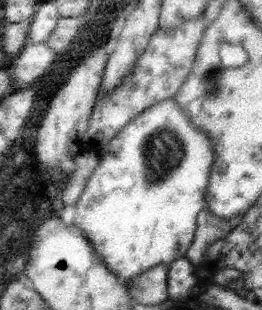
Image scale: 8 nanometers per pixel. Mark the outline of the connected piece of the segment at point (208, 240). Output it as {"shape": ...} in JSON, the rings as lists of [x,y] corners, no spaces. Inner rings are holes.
{"shape":[[[206,205],[196,216],[197,230],[195,230],[193,242],[185,254],[189,262],[195,268],[203,266],[203,256],[207,251],[207,247],[218,239],[227,236],[228,232],[240,223],[244,214],[245,212],[242,212],[227,220],[212,214]]]}

